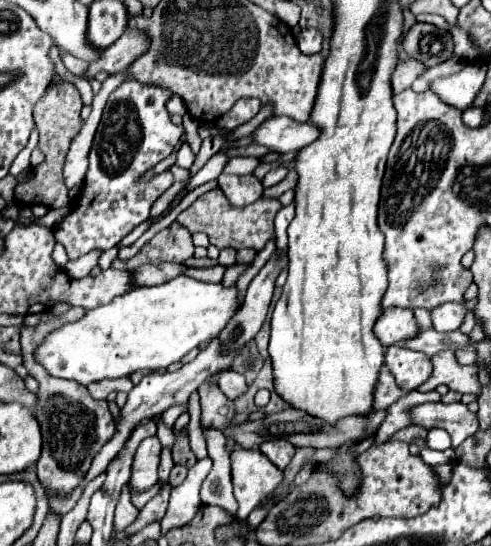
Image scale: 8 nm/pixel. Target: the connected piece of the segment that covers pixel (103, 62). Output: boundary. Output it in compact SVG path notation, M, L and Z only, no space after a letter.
M127 28L127 32L123 32L123 36L119 40L115 40L109 48L103 50L103 56L99 56L99 60L95 60L95 64L87 66L85 78L93 80L97 72L119 72L121 68L127 68L137 56L141 56L147 50L147 36L143 36L143 32L135 32L131 28Z

